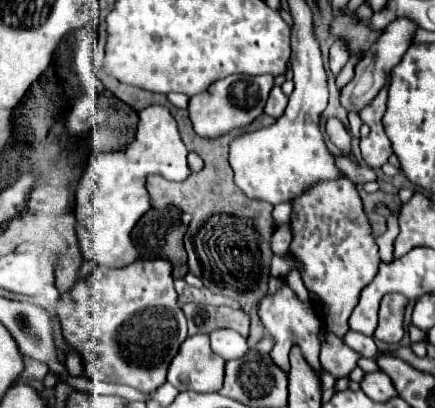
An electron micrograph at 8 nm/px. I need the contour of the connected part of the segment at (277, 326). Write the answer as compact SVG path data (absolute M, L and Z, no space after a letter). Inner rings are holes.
M284 285L280 291L270 293L270 295L266 295L266 297L262 299L258 313L260 313L260 319L262 319L268 335L272 335L272 337L276 339L276 345L274 345L270 357L272 357L272 361L274 361L278 367L282 367L282 369L288 373L288 353L290 353L292 345L298 343L300 349L302 349L302 353L304 353L304 357L306 357L306 361L308 361L316 371L320 371L320 359L318 359L320 339L318 339L318 333L320 333L322 321L320 321L318 313L314 311L312 303L308 303L308 305L302 303L302 301L294 295L294 291L292 291L288 285Z

